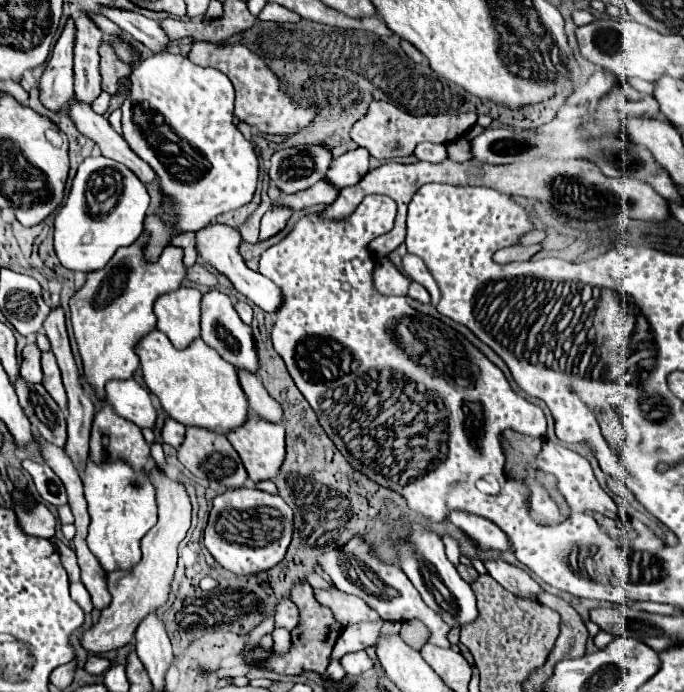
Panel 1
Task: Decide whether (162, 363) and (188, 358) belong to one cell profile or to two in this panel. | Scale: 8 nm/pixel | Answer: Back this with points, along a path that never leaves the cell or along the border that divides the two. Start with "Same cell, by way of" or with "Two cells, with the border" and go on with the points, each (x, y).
Same cell, by way of (175, 362)

